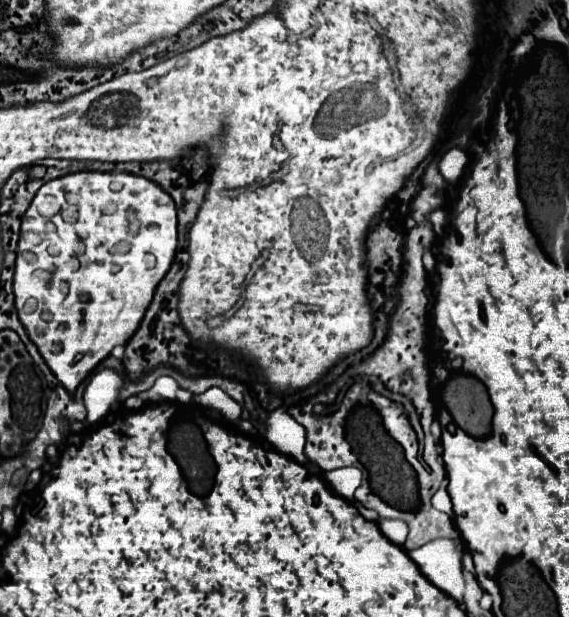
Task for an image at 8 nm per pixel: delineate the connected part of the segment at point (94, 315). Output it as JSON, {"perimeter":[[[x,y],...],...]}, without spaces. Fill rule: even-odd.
{"perimeter":[[[80,171],[48,181],[38,189],[20,227],[14,271],[16,309],[40,355],[70,393],[116,345],[124,345],[138,329],[156,283],[174,259],[176,225],[176,207],[170,195],[154,181],[132,173]],[[48,221],[56,227],[54,235],[48,235]],[[70,257],[78,259],[76,271],[70,271]]]}

